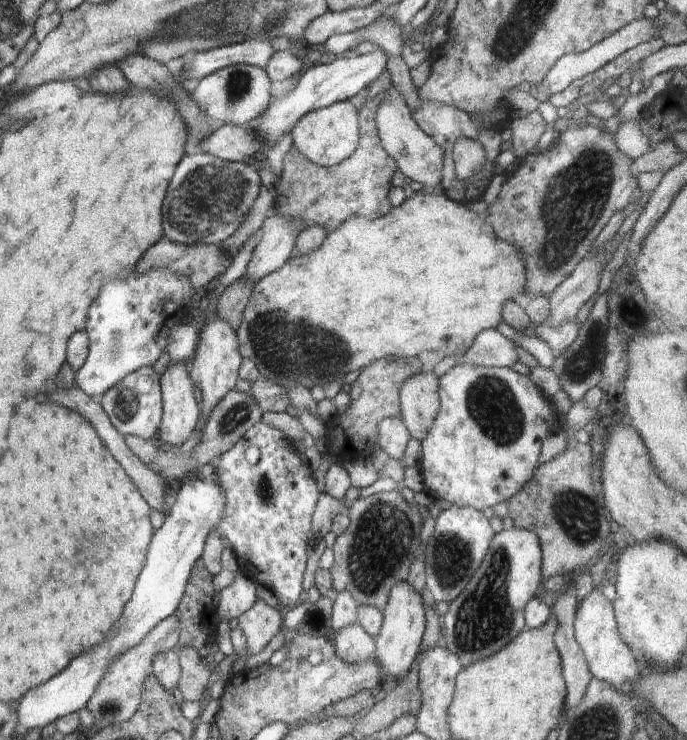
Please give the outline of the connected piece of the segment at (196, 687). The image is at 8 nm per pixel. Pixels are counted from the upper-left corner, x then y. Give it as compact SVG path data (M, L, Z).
M190 646L178 650L181 676L178 691L185 703L200 701L200 697L208 688L211 677L210 670L203 664L202 657Z

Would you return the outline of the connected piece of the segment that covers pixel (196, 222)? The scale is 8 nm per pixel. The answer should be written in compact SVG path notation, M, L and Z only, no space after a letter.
M184 154L176 166L162 206L163 237L181 245L222 244L243 222L261 186L257 171L243 163L224 161L213 155Z

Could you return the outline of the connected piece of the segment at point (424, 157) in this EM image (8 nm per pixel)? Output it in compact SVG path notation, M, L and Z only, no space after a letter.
M391 85L382 96L381 104L375 113L375 124L384 151L396 162L397 168L408 179L417 181L422 187L429 189L438 187L441 184L444 161L440 146L428 133L424 133L418 127L413 114L396 88Z

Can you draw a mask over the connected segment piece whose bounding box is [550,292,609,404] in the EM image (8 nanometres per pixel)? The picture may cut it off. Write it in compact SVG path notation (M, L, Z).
M606 292L594 300L592 308L586 314L586 320L577 332L567 350L564 350L551 362L550 371L558 378L561 390L574 402L582 401L585 394L600 385L602 362L606 357L605 337L608 331L608 298Z

